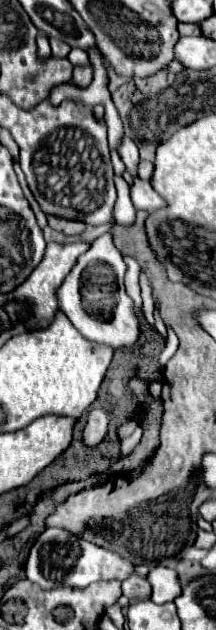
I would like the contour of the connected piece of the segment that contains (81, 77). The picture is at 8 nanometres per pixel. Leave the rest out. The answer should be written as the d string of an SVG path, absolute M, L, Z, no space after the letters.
M75 68L75 70L73 70L73 84L79 86L79 88L87 88L87 86L91 84L91 76L93 76L91 70Z

